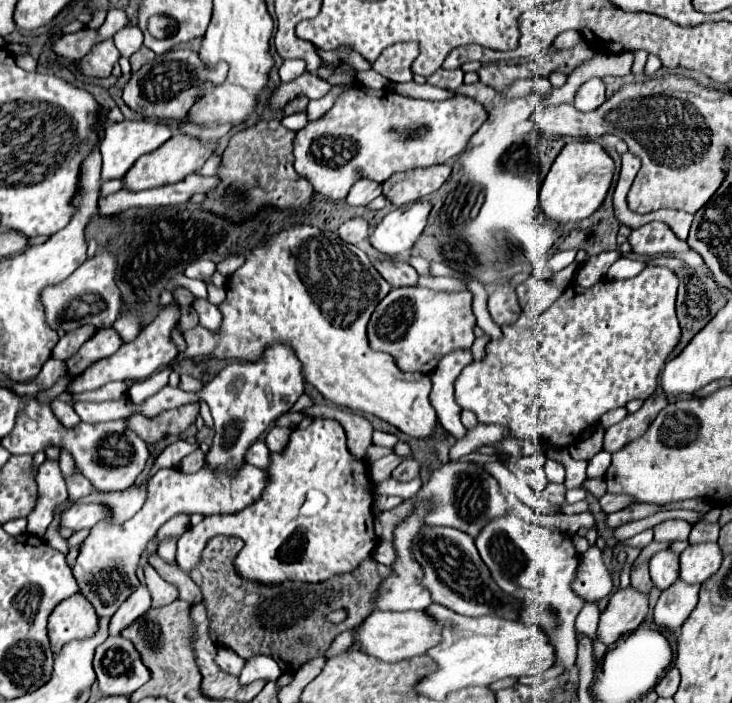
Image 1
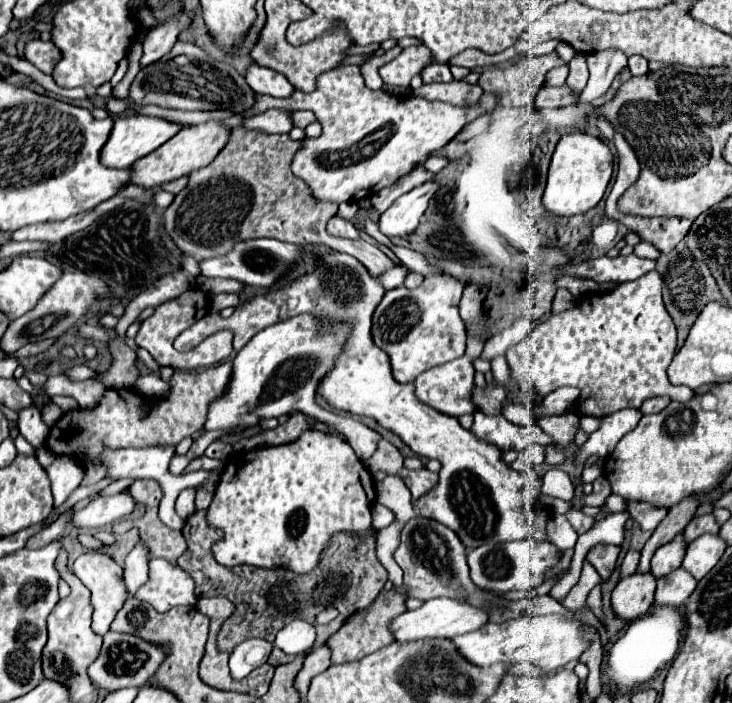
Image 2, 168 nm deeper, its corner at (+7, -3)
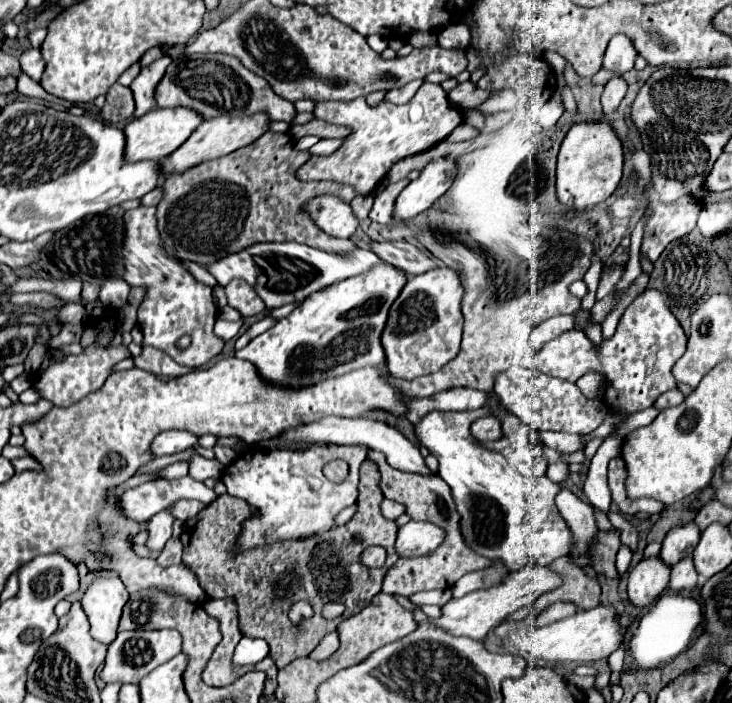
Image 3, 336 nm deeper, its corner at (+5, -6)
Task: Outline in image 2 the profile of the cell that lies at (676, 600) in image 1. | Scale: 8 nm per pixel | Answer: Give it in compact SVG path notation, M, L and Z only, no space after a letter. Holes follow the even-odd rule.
M677 568L675 572L671 572L671 574L667 574L667 576L657 580L655 604L657 606L679 608L691 596L695 586L697 586L697 580L687 570Z

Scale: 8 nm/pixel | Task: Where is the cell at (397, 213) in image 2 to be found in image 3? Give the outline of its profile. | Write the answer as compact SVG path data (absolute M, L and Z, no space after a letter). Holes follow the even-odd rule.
M437 159L429 163L421 177L411 181L397 197L393 217L395 221L411 221L425 209L429 209L435 199L439 199L453 183L457 175L457 165L451 159Z

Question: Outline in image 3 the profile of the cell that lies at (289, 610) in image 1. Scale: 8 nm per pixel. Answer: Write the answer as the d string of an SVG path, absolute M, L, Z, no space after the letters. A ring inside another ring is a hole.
M369 459L363 461L357 513L343 527L335 527L323 535L313 535L301 541L285 541L273 547L255 547L251 551L239 553L237 557L229 557L233 539L239 533L239 523L251 515L251 507L245 501L225 493L197 515L195 527L189 529L189 539L183 539L183 565L189 565L189 569L197 575L207 597L221 599L231 595L237 601L241 633L245 637L265 639L271 647L269 655L279 669L289 665L297 657L309 655L327 633L335 631L339 621L359 613L381 591L387 569L397 561L397 553L393 547L397 525L393 521L387 521L379 511L379 503L383 501L379 479L381 475L377 465ZM355 539L359 539L359 543L353 543ZM369 545L383 545L387 549L385 567L363 567L361 573L353 573L351 563L359 561L361 551ZM301 599L307 599L313 605L315 615L299 633L289 619L289 609ZM327 603L343 603L345 613L337 619L325 619L323 605Z

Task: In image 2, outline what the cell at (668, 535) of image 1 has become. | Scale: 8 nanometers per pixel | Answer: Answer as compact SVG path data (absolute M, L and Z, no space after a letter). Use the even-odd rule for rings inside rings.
M629 500L625 508L631 514L631 518L641 524L641 530L655 530L657 524L667 514L667 508L659 508L659 506L653 506L647 502L635 502L635 500Z

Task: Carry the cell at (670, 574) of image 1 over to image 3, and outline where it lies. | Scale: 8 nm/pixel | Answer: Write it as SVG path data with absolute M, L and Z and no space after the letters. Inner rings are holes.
M685 523L681 527L675 527L667 533L661 553L659 557L663 559L665 565L673 567L675 563L679 563L681 559L685 559L685 555L691 555L695 545L699 543L699 529L695 527L695 523Z

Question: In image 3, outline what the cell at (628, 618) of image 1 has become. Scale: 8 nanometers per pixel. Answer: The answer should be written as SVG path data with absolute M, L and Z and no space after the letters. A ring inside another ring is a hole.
M647 557L629 575L627 595L635 607L649 607L659 599L669 583L669 567L659 557Z

